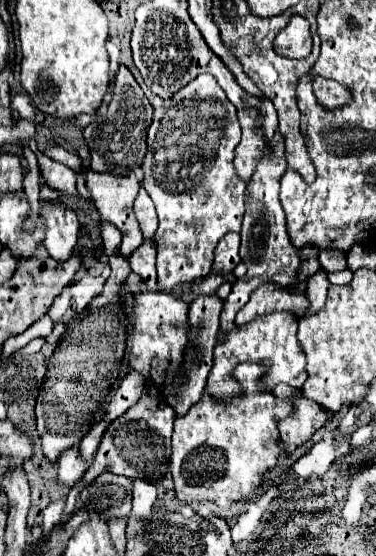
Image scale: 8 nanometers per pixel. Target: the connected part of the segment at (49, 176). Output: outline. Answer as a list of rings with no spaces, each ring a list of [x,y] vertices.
[[[33,139],[22,141],[23,146],[29,147],[39,158],[39,168],[41,168],[41,178],[43,182],[53,188],[53,190],[61,190],[67,192],[71,196],[77,196],[77,188],[75,188],[75,172],[71,172],[67,166],[57,164],[53,160],[49,160],[38,151],[36,141]]]

